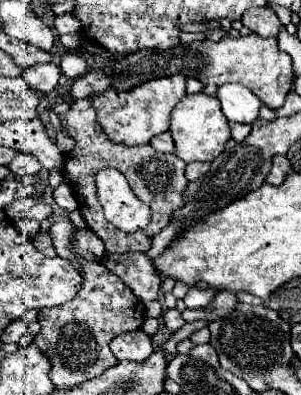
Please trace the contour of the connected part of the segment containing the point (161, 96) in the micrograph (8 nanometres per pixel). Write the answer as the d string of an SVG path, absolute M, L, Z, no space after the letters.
M172 75L172 77L152 79L126 93L118 93L114 89L104 91L102 95L92 99L102 129L116 143L124 143L130 147L150 143L154 135L168 131L170 113L176 107L176 103L186 95L186 79L188 79L186 75Z

